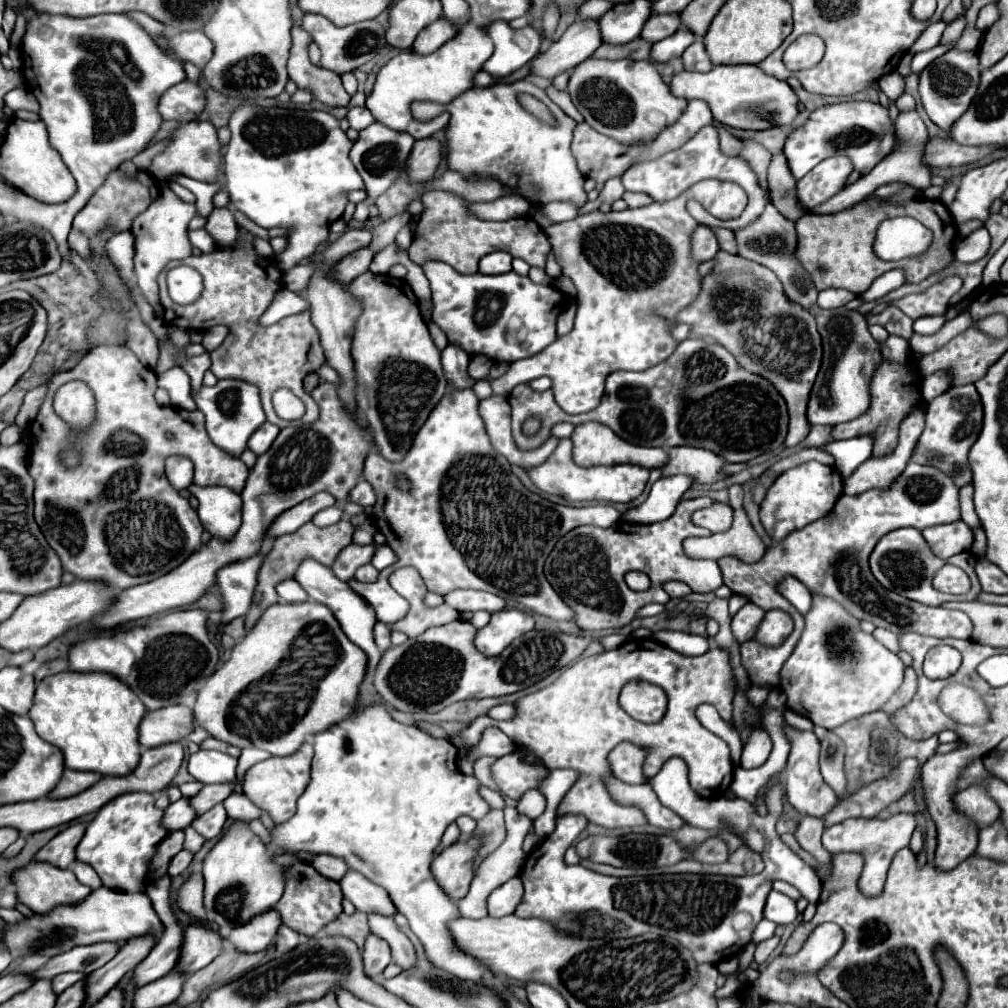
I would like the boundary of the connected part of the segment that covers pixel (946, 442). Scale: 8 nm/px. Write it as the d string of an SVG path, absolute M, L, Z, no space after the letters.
M974 385L948 389L946 393L934 397L934 401L928 405L926 427L924 427L920 441L914 447L912 457L910 457L912 463L938 467L942 473L946 473L946 475L950 475L950 479L954 479L956 487L962 487L960 489L962 521L966 521L972 529L976 525L980 525L980 521L978 521L978 515L976 515L974 503L972 503L972 485L968 485L968 483L972 483L972 469L968 465L968 451L982 431L982 417L984 417L984 409L982 409L982 401L980 401L980 395L978 395Z

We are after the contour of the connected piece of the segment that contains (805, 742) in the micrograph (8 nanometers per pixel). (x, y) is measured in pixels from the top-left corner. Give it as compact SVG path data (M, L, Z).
M784 723L782 729L784 729L786 739L792 745L788 765L786 765L784 773L782 773L782 781L786 783L788 801L802 815L824 817L838 803L838 797L834 795L834 791L826 785L826 781L820 775L820 767L818 767L818 739L816 739L816 735L812 731L794 731L788 723Z

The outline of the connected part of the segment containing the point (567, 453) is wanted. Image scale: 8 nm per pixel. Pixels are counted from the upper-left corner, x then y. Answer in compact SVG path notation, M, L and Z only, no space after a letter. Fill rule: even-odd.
M560 439L554 453L538 467L526 469L532 483L544 493L564 497L568 501L606 501L606 503L630 503L646 487L650 471L640 465L612 465L612 467L578 467L572 461L572 441Z

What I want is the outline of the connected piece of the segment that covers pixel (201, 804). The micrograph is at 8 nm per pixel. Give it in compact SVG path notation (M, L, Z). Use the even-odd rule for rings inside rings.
M224 783L224 785L204 785L190 799L190 805L196 811L196 817L198 815L204 815L206 811L210 811L210 807L214 807L220 801L224 801L232 793L232 789L234 789L234 783L232 785L228 785L228 783Z

